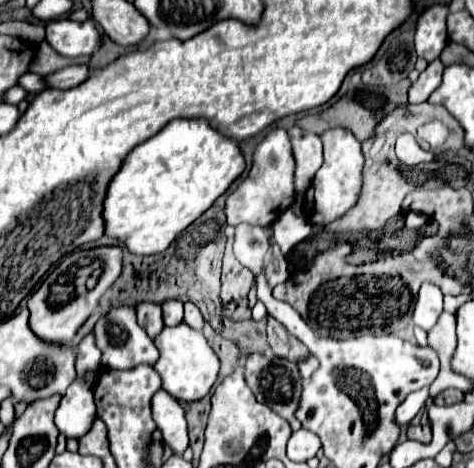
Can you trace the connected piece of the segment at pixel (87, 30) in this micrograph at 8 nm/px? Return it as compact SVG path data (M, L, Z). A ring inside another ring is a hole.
M53 20L47 24L47 38L45 38L55 52L61 56L77 58L93 54L99 46L99 30L93 20L75 22L75 20Z

